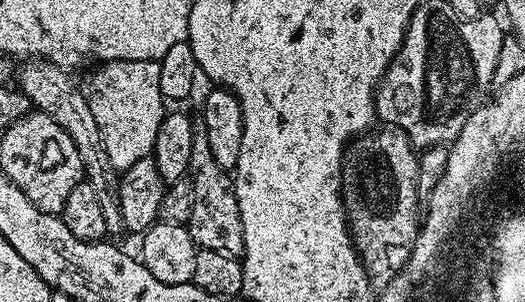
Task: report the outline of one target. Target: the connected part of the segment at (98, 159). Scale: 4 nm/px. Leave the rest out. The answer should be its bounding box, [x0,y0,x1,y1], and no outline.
[19,58,124,235]

